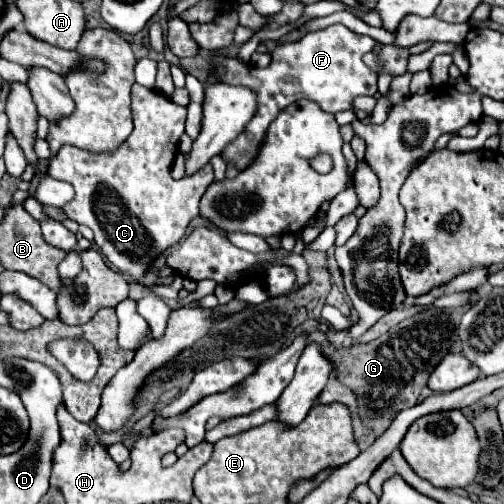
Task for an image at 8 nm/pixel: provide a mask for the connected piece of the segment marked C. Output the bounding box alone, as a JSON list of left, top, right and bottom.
[47,84,213,282]

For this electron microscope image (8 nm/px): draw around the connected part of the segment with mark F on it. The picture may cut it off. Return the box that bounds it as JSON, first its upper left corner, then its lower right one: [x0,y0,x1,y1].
[221,24,377,170]

